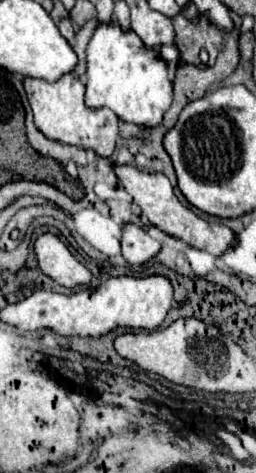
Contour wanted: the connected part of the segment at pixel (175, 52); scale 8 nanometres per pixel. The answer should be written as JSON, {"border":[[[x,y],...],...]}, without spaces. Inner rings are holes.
{"border":[[[174,44],[160,46],[160,56],[168,62],[168,70],[170,70],[170,78],[172,78],[174,76],[174,70],[180,64],[180,50],[178,50],[178,46],[174,46]]]}

